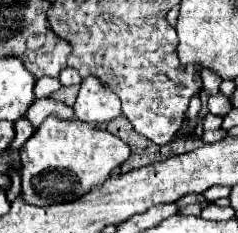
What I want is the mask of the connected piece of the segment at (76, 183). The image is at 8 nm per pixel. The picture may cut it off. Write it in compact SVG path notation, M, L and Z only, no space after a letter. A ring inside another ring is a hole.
M49 115L19 151L21 197L37 207L75 201L91 189L101 187L109 173L119 167L129 153L129 145L105 129L97 129L79 119L59 119Z

